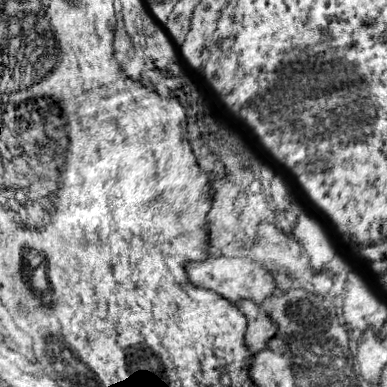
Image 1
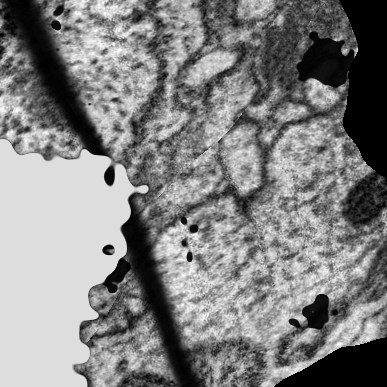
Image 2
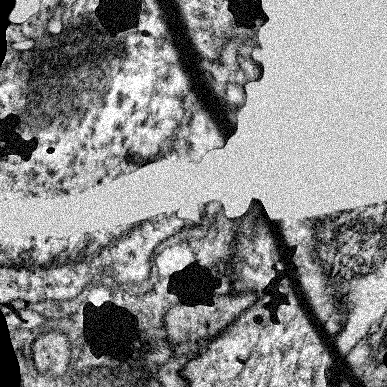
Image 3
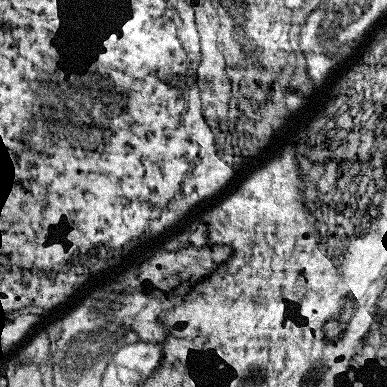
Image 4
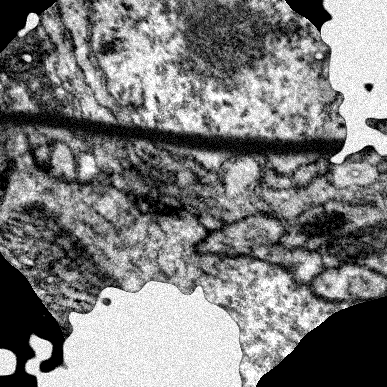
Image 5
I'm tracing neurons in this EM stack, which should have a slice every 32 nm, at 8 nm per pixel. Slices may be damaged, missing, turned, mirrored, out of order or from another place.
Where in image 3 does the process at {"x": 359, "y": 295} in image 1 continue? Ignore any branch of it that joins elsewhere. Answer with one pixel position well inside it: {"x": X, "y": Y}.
{"x": 51, "y": 351}

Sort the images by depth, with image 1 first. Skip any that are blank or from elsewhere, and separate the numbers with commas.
1, 2, 3, 4, 5

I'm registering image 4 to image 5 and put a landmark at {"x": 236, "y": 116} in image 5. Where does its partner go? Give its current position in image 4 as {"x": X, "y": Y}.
{"x": 116, "y": 167}

